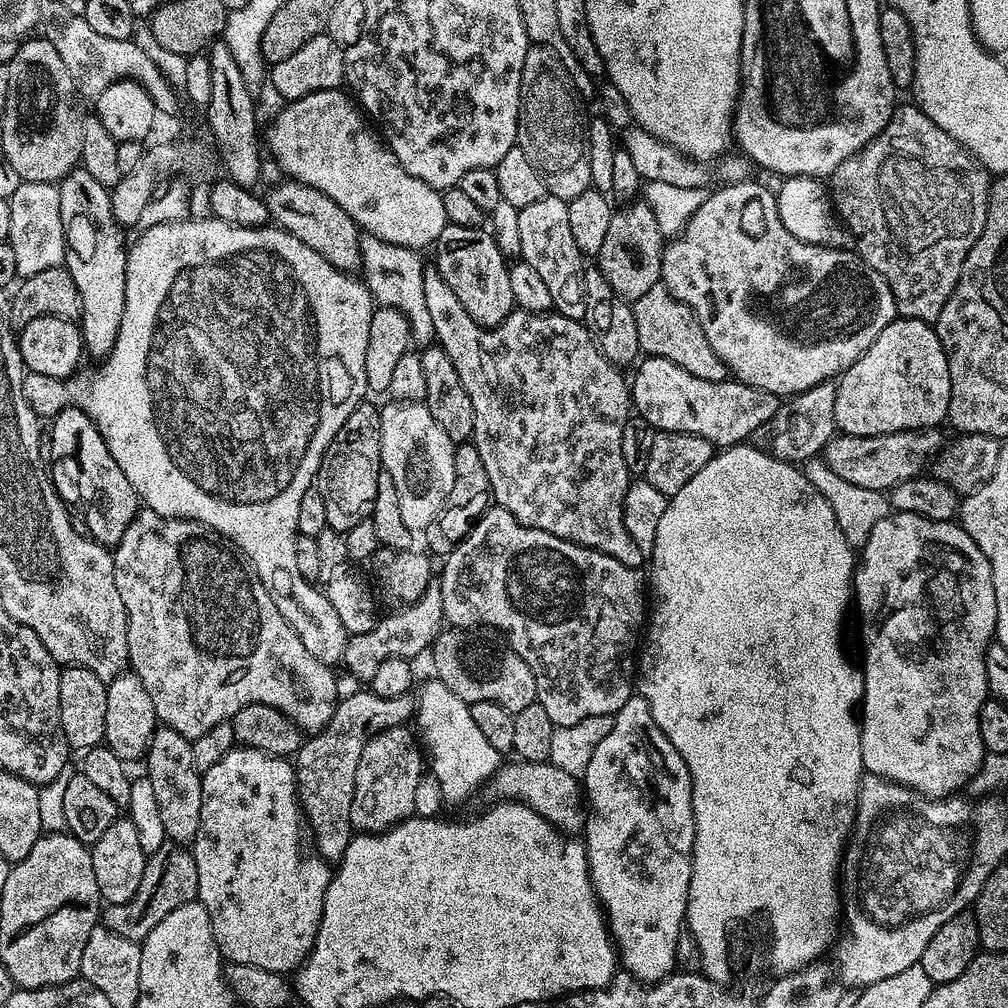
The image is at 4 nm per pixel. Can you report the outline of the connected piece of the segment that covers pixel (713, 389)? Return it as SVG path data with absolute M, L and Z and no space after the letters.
M648 356L639 361L635 369L636 377L630 380L630 395L632 397L632 407L650 426L661 432L685 432L701 436L710 441L717 449L723 450L731 448L734 444L745 443L774 414L779 410L782 400L781 397L770 394L766 390L758 390L749 384L742 384L735 378L719 380L718 382L706 382L706 378L694 378L682 366L674 366L666 358Z

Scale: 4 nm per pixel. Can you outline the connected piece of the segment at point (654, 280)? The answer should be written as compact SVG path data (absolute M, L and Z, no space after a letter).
M631 202L617 207L598 255L600 273L622 299L635 302L646 294L646 290L661 283L665 247L666 238L662 230L658 230L658 221L650 206L644 202Z

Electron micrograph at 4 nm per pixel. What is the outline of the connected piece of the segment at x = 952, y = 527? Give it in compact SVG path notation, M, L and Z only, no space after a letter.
M893 511L874 530L865 542L854 569L854 604L860 607L860 640L864 643L864 699L860 721L860 749L865 773L904 784L922 796L929 798L948 798L965 787L968 781L980 771L984 762L984 743L980 737L980 708L990 693L986 682L984 650L993 643L996 634L998 606L994 598L994 578L990 574L990 562L978 550L978 546L966 534L959 523L947 520L931 520L918 514Z

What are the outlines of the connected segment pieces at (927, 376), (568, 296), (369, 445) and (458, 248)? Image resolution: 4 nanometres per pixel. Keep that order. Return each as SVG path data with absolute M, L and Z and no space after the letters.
M897 318L891 324L887 324L874 338L874 342L862 353L839 377L836 384L836 397L834 398L834 418L836 427L845 436L885 436L891 432L914 432L925 428L936 428L945 423L950 402L950 370L946 362L946 354L942 350L942 342L936 336L935 327L931 323L922 320L905 320Z
M545 194L538 202L520 209L518 227L522 237L520 256L546 282L550 290L552 307L557 313L571 320L584 319L584 269L586 260L574 242L570 230L568 201Z
M361 402L354 411L350 414L350 418L346 418L346 422L342 426L342 430L338 430L338 434L334 434L334 438L330 442L330 446L324 452L324 457L320 463L320 469L316 472L316 479L314 481L315 491L320 491L320 504L324 507L324 521L327 527L332 528L336 532L345 534L351 533L351 528L356 528L360 523L367 521L372 515L372 507L376 501L378 494L378 478L382 474L382 465L380 463L380 408L377 405L368 404L369 402Z
M447 224L434 245L436 260L434 266L442 274L446 286L458 294L458 302L474 318L474 322L485 326L495 326L507 320L514 311L510 276L506 258L498 250L491 231L483 227L467 228Z

